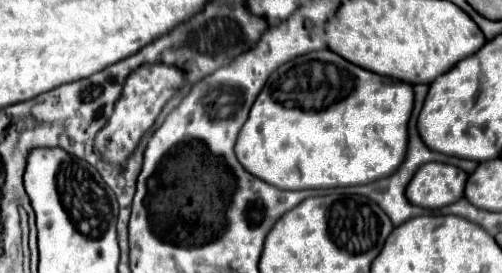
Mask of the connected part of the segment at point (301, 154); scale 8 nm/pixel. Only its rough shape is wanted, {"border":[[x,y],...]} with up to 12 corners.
{"border":[[330,49],[276,69],[236,157],[278,189],[392,175],[414,91]]}

